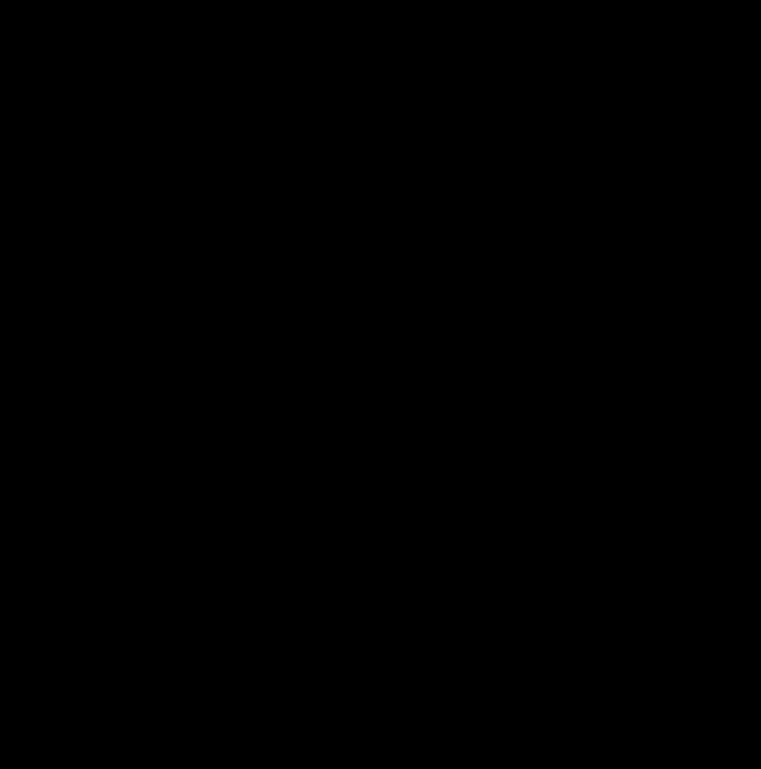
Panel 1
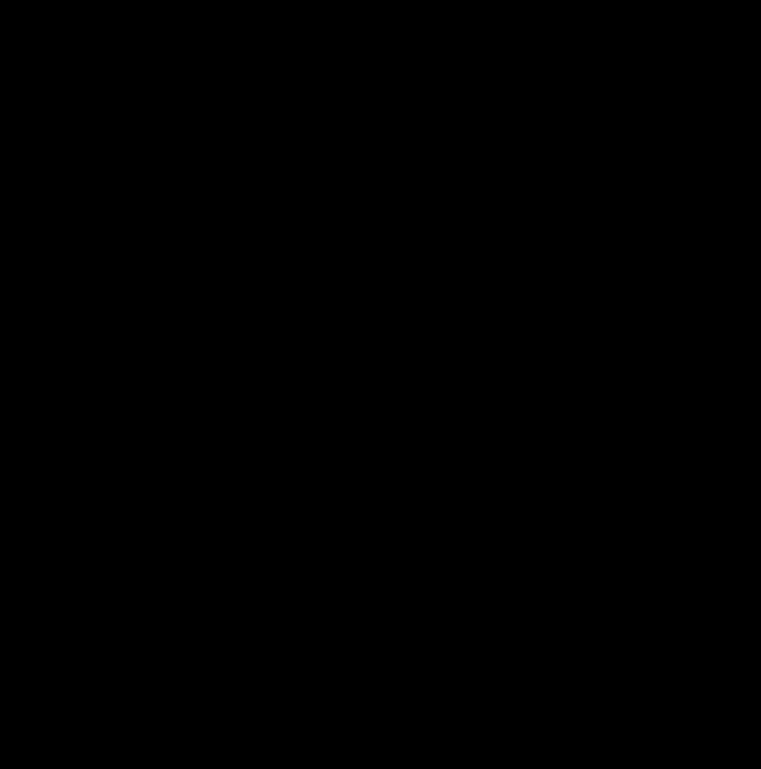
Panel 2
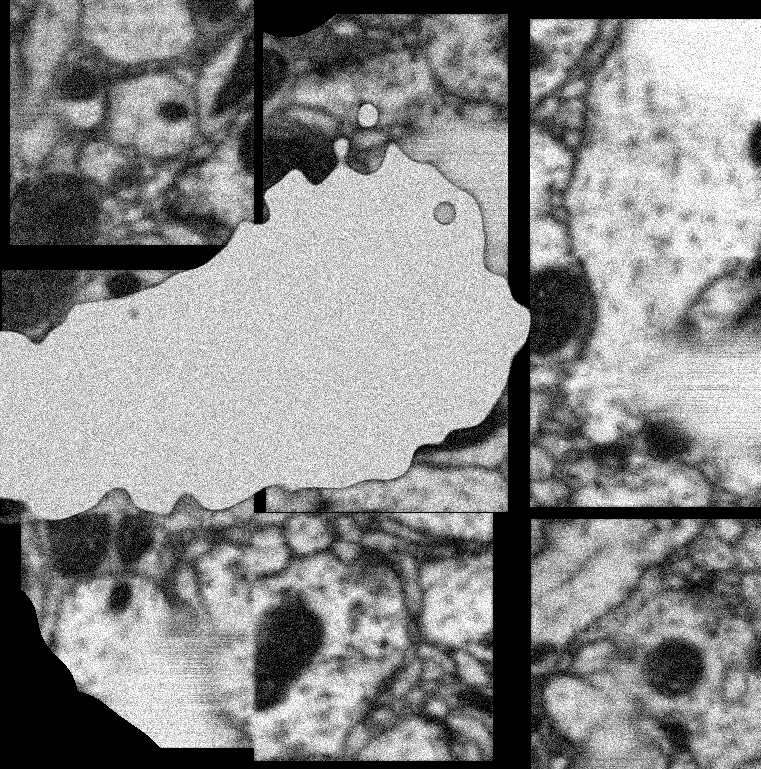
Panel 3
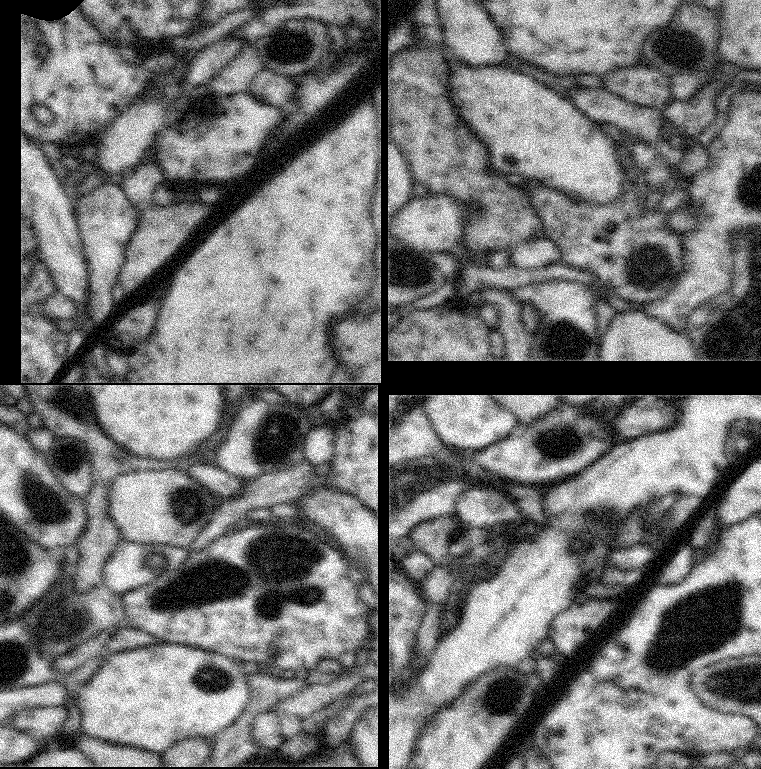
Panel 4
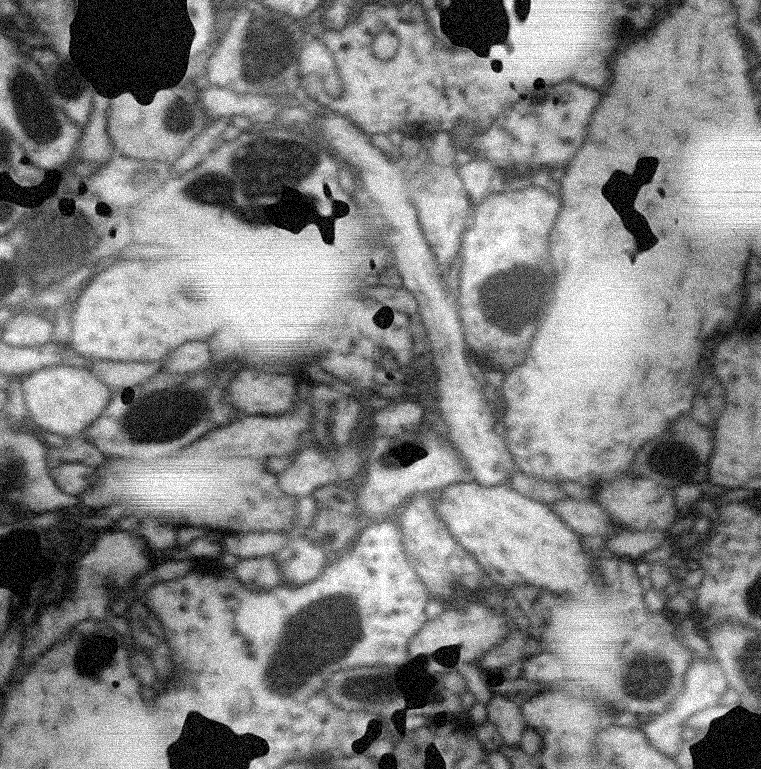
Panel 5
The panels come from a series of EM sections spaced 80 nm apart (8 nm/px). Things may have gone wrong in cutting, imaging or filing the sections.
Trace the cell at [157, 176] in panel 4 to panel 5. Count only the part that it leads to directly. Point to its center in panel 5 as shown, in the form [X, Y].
[477, 175]

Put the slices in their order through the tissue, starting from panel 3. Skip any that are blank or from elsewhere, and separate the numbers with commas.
3, 5, 4

